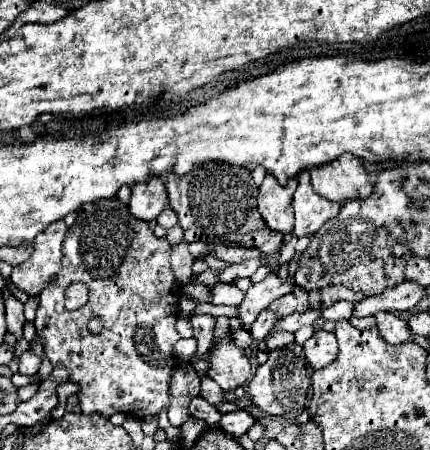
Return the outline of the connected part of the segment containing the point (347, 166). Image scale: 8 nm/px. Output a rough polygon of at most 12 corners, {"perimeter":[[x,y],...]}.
{"perimeter":[[362,160],[314,168],[316,194],[340,204],[374,190]]}

